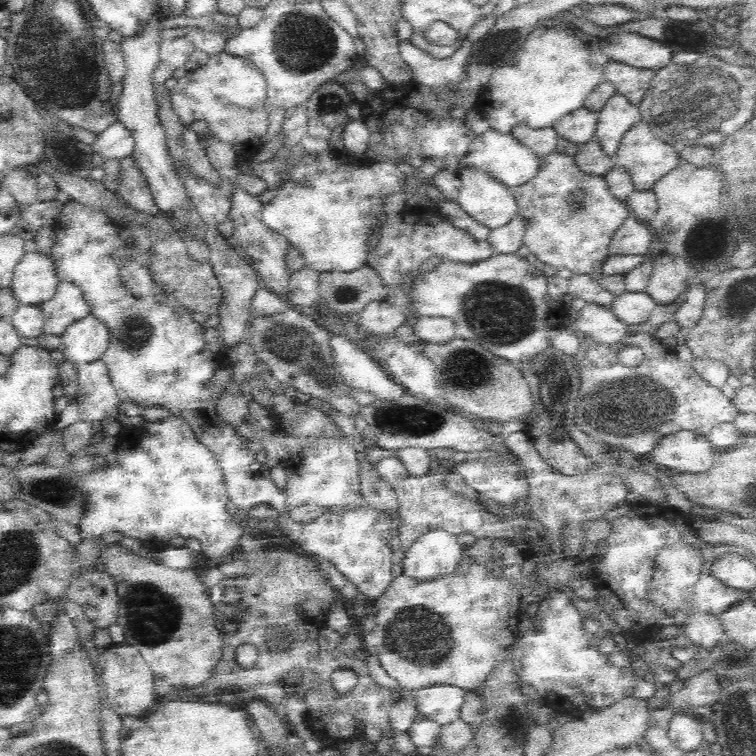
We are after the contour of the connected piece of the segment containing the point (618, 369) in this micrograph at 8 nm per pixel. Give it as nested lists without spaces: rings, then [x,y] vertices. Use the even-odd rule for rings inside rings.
[[[640,332],[628,336],[620,340],[620,344],[614,344],[612,350],[598,350],[598,346],[584,336],[581,340],[586,347],[586,355],[578,364],[578,372],[580,396],[584,398],[576,408],[576,420],[582,430],[590,430],[594,438],[610,446],[618,446],[628,452],[632,450],[634,454],[649,454],[662,436],[692,431],[708,437],[712,428],[733,422],[739,414],[732,400],[724,398],[721,389],[708,384],[691,364],[678,359],[677,350],[664,348],[652,334]],[[626,342],[644,351],[644,362],[639,366],[626,367],[618,361],[618,352]]]

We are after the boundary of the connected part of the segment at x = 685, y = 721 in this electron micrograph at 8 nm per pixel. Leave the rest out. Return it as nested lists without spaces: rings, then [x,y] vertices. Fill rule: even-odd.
[[[676,713],[670,721],[668,736],[672,744],[685,753],[701,746],[703,742],[702,730],[706,722],[693,714]]]

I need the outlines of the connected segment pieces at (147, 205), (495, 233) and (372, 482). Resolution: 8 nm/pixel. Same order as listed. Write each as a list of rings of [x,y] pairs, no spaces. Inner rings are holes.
[[[131,156],[120,162],[119,185],[115,192],[137,211],[156,215],[161,211],[154,202],[152,191],[142,176],[142,171]]]
[[[516,213],[508,224],[496,228],[496,230],[491,230],[487,239],[496,251],[496,255],[517,252],[523,246],[525,228],[525,218]]]
[[[361,456],[359,477],[361,482],[360,494],[364,501],[378,511],[393,513],[398,510],[396,491],[385,478],[379,478],[375,464]]]

